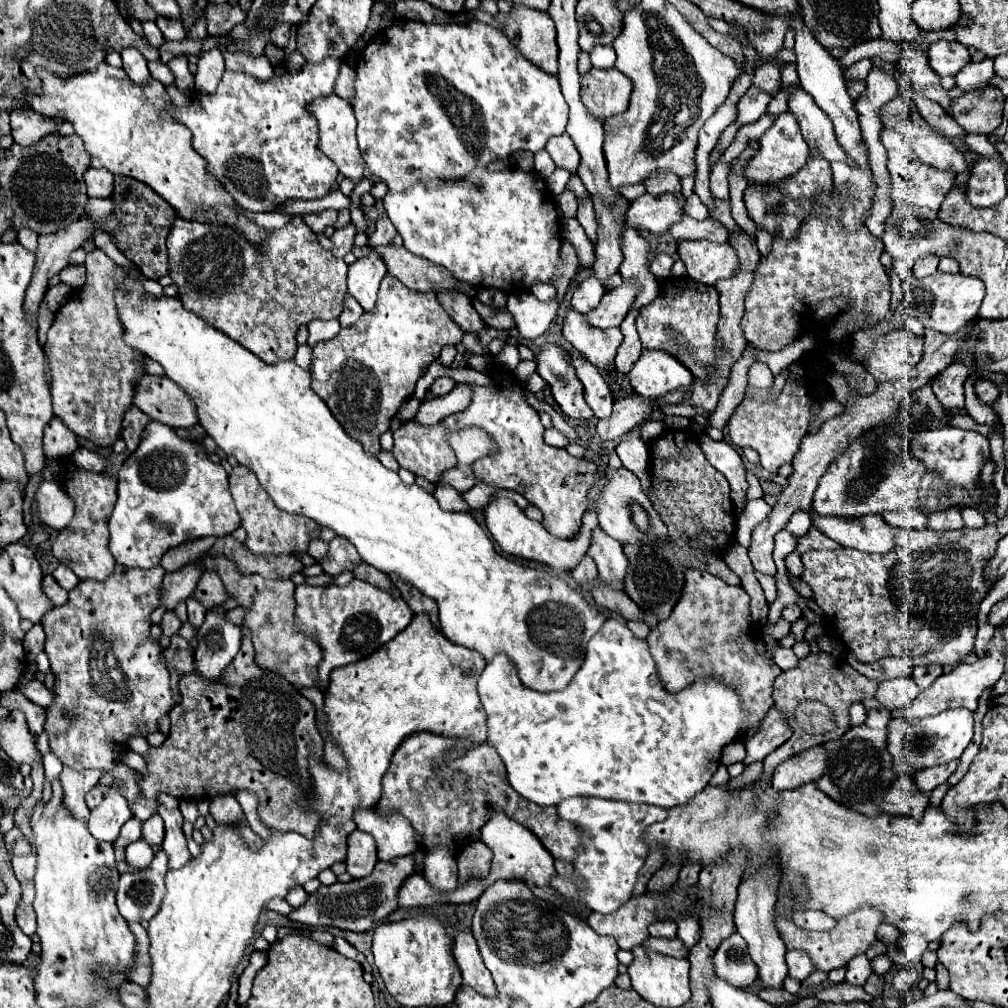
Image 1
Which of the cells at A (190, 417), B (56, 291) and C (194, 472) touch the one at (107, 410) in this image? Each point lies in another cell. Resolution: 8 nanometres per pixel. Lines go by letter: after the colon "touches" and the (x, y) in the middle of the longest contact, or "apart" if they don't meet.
A: touches (133, 387)
B: touches (65, 302)
C: apart

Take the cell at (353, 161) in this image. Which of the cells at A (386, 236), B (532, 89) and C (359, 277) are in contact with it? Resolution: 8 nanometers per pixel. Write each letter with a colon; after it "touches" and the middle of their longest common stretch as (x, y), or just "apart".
A: apart
B: touches (356, 134)
C: apart

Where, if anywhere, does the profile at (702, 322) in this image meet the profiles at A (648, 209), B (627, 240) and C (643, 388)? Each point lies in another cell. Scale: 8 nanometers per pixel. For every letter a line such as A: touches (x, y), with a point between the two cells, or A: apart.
A: apart
B: touches (654, 299)
C: touches (673, 357)

